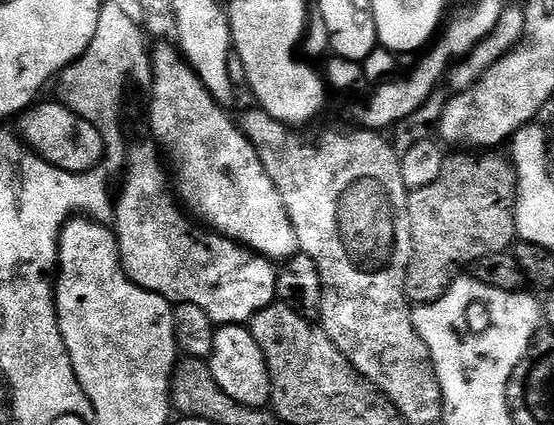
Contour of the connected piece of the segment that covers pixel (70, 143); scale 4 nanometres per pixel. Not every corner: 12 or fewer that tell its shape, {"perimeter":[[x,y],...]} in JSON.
{"perimeter":[[53,99],[19,114],[25,146],[67,173],[101,163],[106,140]]}

